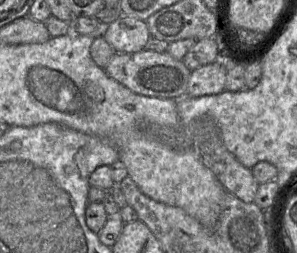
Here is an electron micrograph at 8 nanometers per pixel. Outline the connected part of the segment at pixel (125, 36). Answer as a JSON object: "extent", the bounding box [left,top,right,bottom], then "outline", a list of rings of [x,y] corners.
{"extent":[102,16,150,53],"outline":[[[121,16],[108,24],[102,35],[115,53],[141,51],[150,36],[146,21],[127,16]]]}

